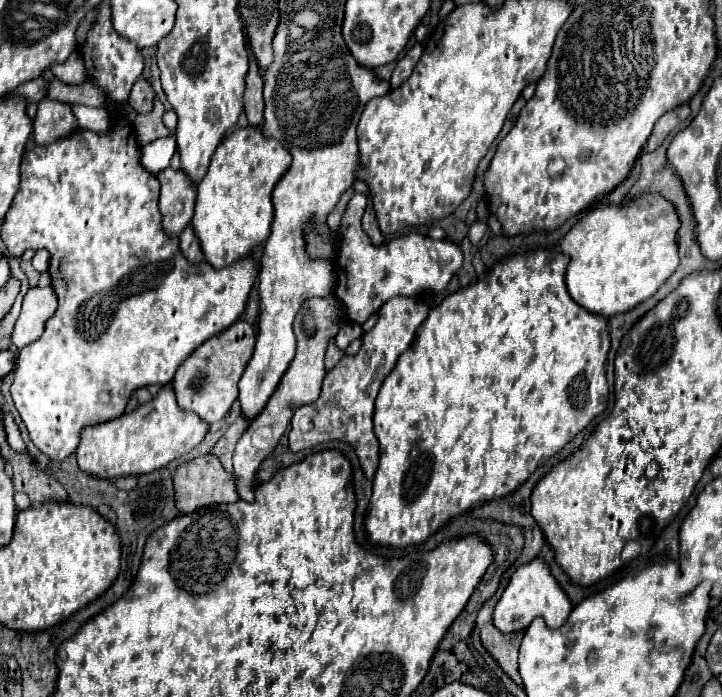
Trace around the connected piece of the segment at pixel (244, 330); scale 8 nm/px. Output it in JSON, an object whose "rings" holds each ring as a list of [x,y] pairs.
{"rings":[[[245,320],[233,322],[225,332],[209,338],[199,348],[195,348],[191,356],[177,368],[173,380],[173,390],[179,408],[197,414],[209,424],[223,420],[239,396],[237,382],[253,356],[253,348],[255,348],[255,330]]]}

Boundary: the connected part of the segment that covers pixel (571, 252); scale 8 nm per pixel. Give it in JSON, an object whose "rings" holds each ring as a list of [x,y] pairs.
{"rings":[[[657,192],[639,194],[623,206],[609,204],[605,208],[587,212],[565,234],[561,242],[561,250],[571,258],[567,266],[569,296],[589,312],[607,318],[633,310],[637,304],[651,298],[665,284],[665,280],[677,270],[679,266],[677,228],[681,228],[681,220],[677,220],[677,208],[673,208],[673,204],[669,204],[669,200],[665,200]]]}

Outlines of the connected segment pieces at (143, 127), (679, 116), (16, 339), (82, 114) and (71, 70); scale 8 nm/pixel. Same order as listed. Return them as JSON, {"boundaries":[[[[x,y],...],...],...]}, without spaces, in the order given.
{"boundaries":[[[[159,98],[153,100],[153,110],[149,114],[139,114],[135,118],[135,124],[133,124],[133,130],[135,130],[135,140],[139,146],[143,144],[149,144],[157,138],[165,138],[169,136],[169,130],[163,126],[161,122],[161,116],[163,116],[165,108],[161,104]]],[[[681,104],[681,106],[673,108],[673,110],[669,110],[667,114],[663,114],[663,116],[657,120],[655,128],[653,128],[653,134],[649,136],[649,142],[647,142],[645,150],[647,150],[647,152],[657,150],[657,148],[663,144],[663,140],[667,138],[667,134],[669,134],[673,128],[677,128],[681,122],[687,120],[689,112],[691,112],[689,106],[687,106],[687,104]]],[[[51,286],[31,288],[23,298],[23,308],[13,330],[13,346],[23,348],[33,340],[39,340],[41,332],[45,330],[45,320],[53,316],[53,312],[57,310],[57,304],[59,300]]],[[[73,106],[73,112],[79,120],[79,126],[89,132],[101,132],[105,134],[109,128],[105,126],[105,120],[109,120],[109,114],[105,108],[87,108],[87,106]]],[[[75,50],[69,56],[69,60],[65,60],[63,64],[53,64],[51,72],[57,80],[61,80],[65,84],[71,84],[71,86],[83,84],[85,82],[85,62],[83,62],[79,50]]]]}

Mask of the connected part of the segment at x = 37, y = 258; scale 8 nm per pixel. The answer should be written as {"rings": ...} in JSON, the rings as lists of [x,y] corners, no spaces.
{"rings":[[[39,250],[33,256],[33,266],[37,272],[47,272],[49,270],[49,252],[47,250]]]}

